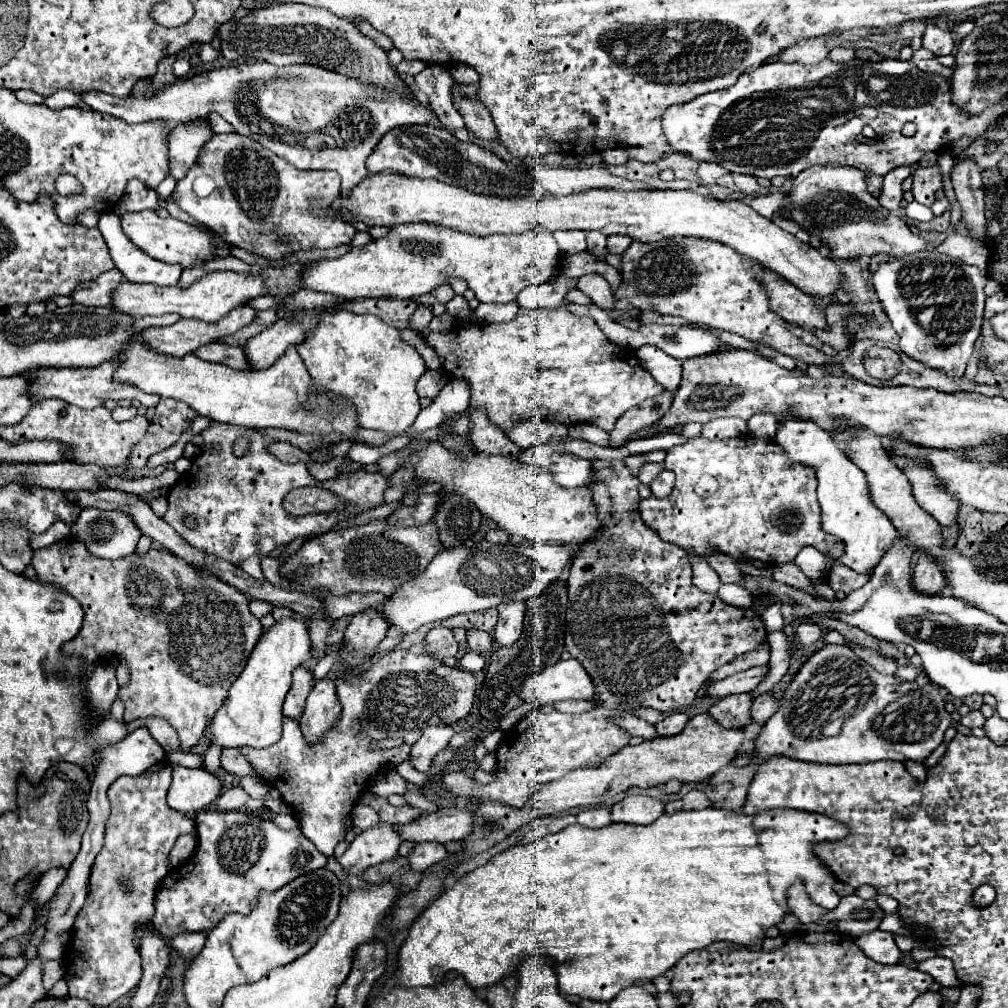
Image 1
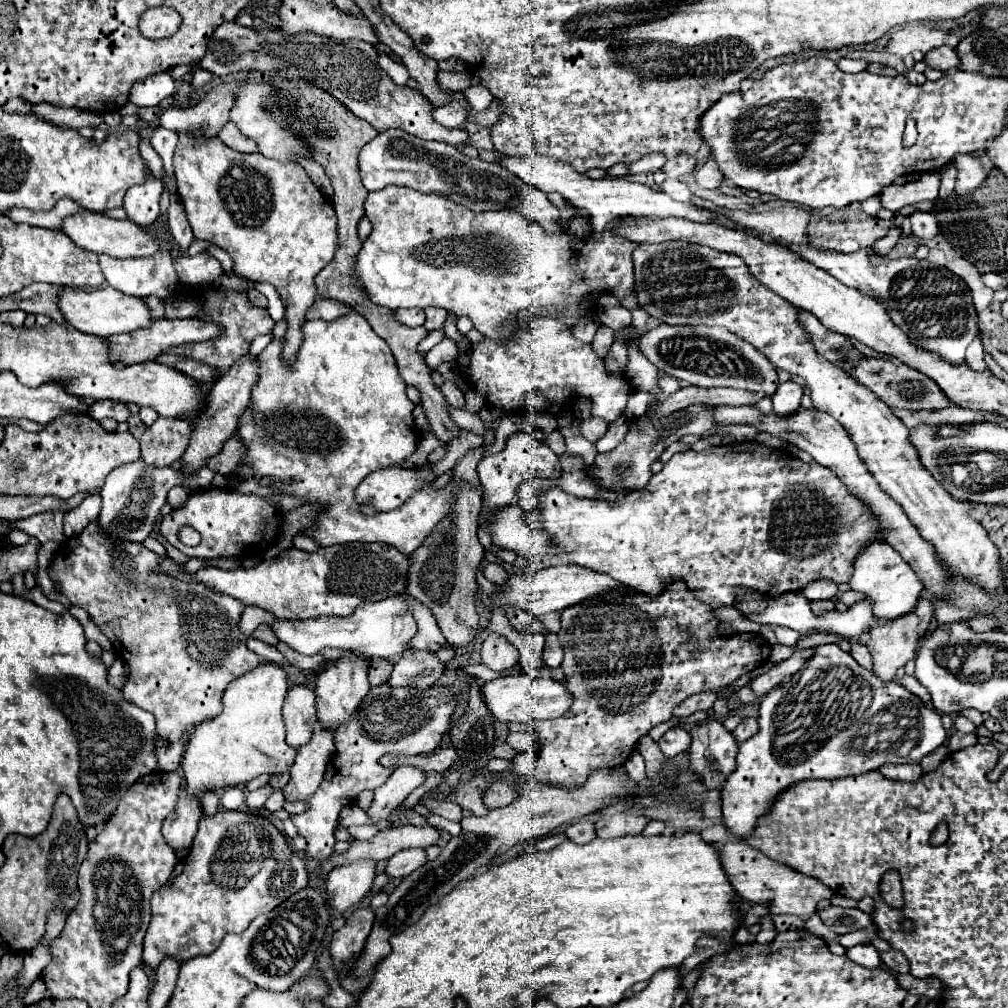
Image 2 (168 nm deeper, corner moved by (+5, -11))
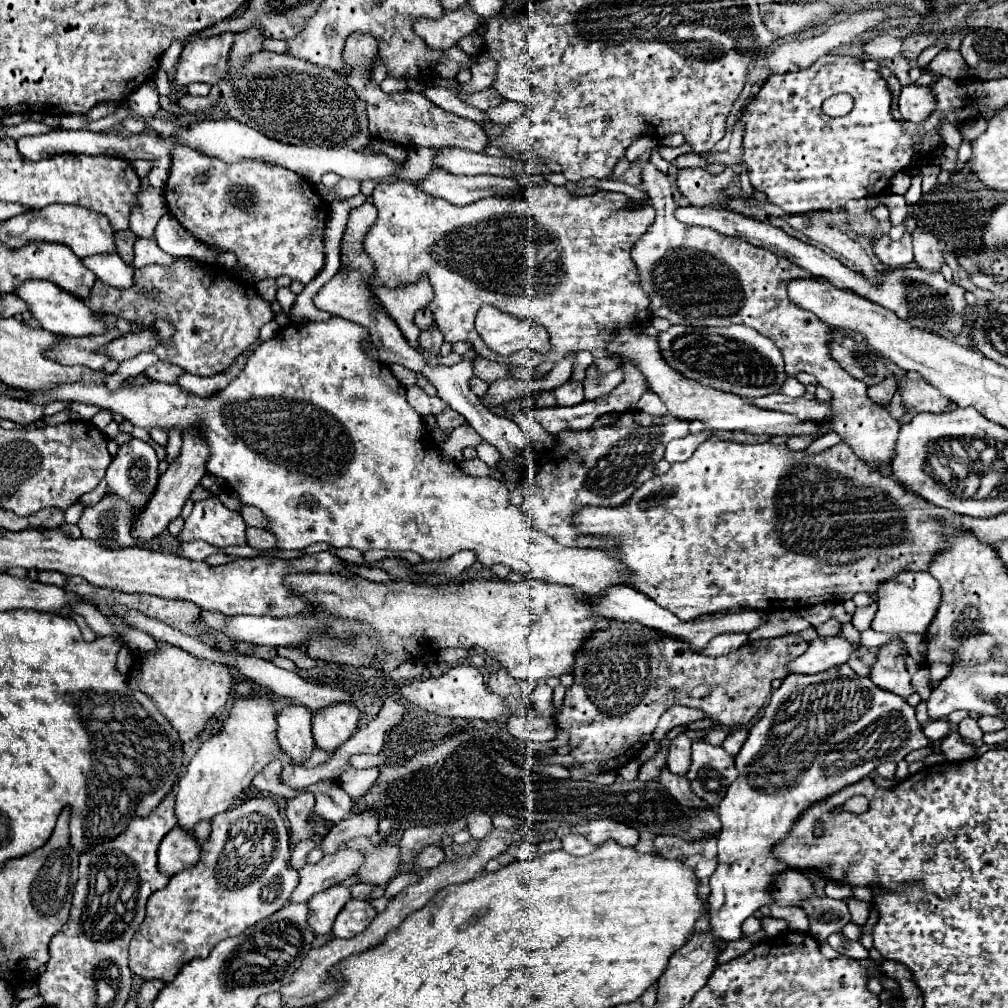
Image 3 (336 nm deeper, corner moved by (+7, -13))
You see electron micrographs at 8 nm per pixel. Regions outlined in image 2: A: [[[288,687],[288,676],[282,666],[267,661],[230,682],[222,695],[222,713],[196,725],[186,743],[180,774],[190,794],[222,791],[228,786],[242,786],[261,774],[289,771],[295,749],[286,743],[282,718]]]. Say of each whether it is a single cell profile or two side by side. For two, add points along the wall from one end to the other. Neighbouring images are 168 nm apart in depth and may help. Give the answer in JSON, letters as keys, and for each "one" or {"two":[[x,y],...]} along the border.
{"A":"one"}

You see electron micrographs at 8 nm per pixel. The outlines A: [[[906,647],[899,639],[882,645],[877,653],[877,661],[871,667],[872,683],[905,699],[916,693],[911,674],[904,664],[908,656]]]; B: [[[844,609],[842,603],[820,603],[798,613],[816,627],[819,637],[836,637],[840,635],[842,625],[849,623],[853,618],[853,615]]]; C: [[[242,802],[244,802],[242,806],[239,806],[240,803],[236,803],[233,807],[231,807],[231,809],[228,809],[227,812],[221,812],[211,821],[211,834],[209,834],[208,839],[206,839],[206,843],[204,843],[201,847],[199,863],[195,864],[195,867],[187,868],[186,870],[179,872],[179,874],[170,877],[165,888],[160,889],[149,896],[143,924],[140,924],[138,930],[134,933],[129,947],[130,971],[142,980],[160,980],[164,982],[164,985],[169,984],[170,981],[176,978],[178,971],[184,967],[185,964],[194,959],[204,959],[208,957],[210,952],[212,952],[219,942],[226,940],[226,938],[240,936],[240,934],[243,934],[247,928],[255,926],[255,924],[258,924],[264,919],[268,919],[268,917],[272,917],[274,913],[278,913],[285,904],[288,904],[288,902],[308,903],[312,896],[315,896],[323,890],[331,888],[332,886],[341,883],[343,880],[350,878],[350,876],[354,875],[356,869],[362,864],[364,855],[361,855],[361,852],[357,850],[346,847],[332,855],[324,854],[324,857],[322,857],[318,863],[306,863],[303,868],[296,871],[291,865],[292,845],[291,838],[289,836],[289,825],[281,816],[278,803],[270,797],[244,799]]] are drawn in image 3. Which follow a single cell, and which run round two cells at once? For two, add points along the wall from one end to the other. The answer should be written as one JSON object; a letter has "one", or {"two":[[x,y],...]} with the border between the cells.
{"A":"one","B":{"two":[[842,624],[837,619],[830,618],[816,627]]},"C":{"two":[[297,870],[298,882],[289,896],[289,901]]}}

